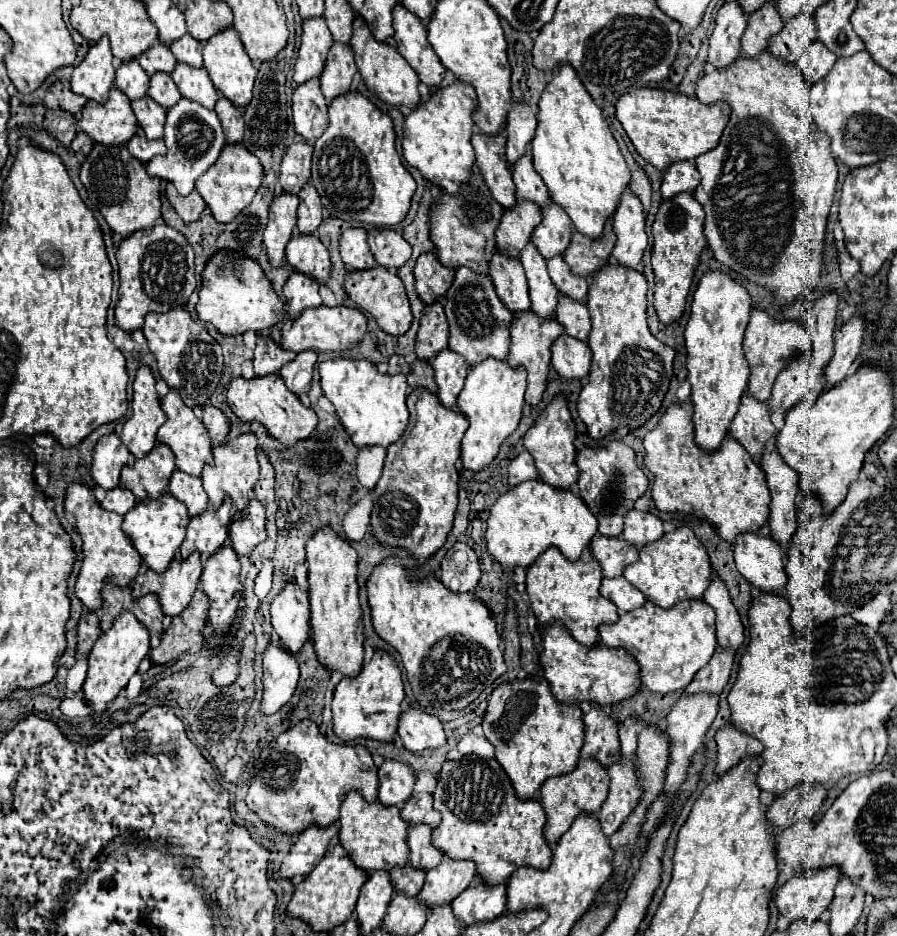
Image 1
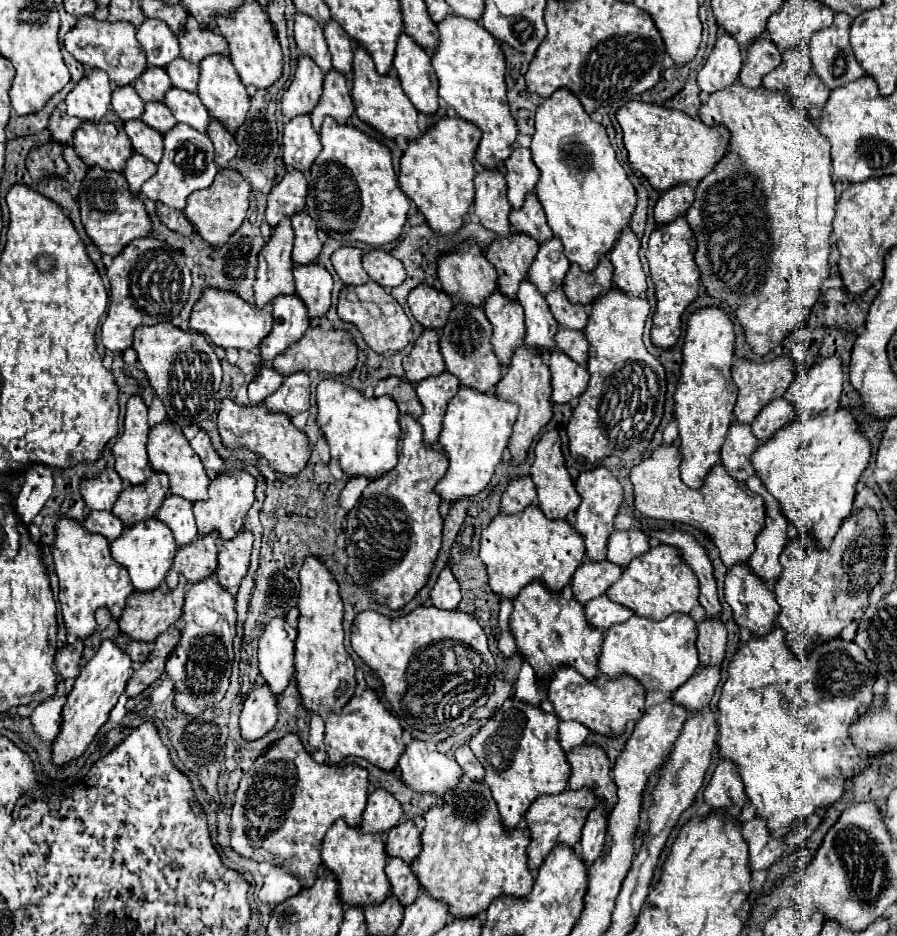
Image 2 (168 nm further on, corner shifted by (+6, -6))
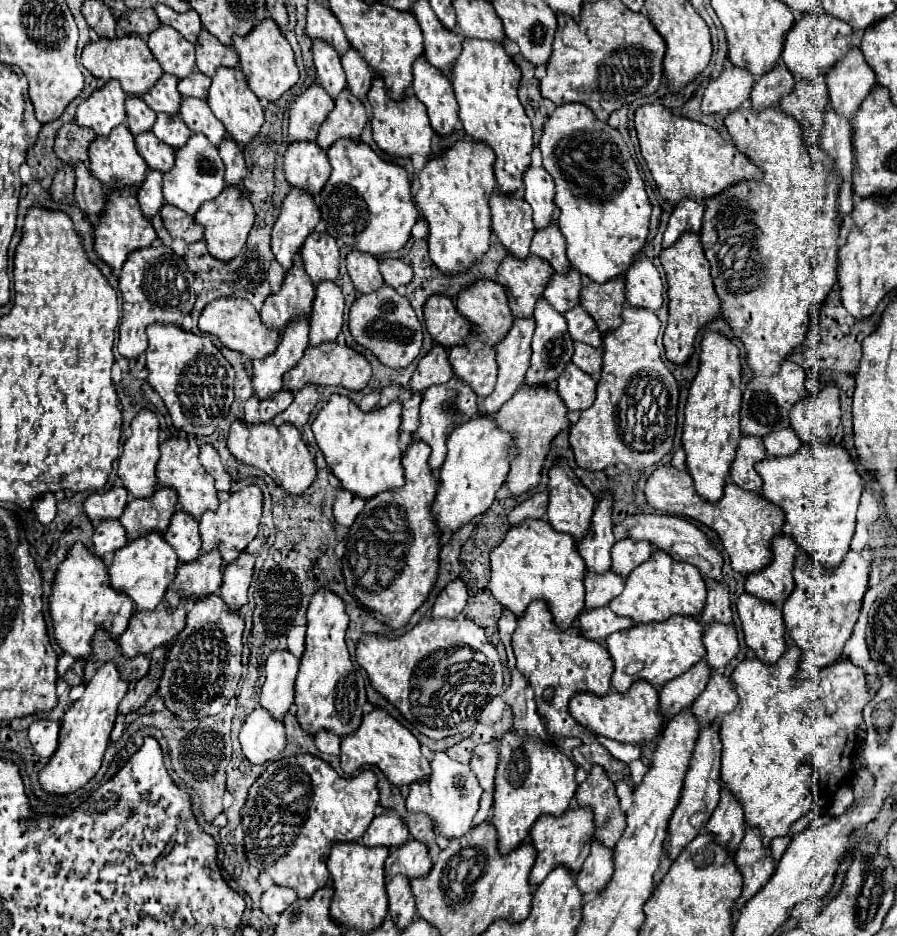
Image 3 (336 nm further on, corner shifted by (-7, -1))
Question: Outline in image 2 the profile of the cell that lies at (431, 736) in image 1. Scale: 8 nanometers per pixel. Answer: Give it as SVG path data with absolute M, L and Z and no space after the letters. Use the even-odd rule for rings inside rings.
M412 739L404 755L398 761L402 769L402 779L414 791L432 791L438 797L448 791L448 787L456 787L462 769L456 759L440 751L430 751L428 745L420 739Z

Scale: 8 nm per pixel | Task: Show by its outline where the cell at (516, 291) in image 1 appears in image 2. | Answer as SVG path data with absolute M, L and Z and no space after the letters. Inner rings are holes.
M496 289L486 299L484 311L494 325L494 353L500 361L504 361L504 367L508 367L514 349L524 339L524 307L518 303L518 299L510 299Z

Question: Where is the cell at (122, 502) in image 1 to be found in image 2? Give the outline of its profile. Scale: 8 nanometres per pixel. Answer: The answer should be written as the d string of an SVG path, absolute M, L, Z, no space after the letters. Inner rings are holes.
M92 511L86 521L84 521L84 527L92 533L100 533L104 535L106 539L116 539L122 529L124 529L124 523L120 521L120 517L116 517L112 511Z

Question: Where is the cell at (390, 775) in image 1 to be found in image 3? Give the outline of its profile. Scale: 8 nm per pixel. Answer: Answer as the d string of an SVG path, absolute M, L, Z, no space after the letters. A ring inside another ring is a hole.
M385 810L383 816L373 818L367 832L359 840L363 846L385 846L385 848L399 848L409 840L407 826L395 814L395 810Z

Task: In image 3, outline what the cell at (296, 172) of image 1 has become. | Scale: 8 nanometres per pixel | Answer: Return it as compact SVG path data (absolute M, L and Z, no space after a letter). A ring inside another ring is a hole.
M295 190L287 194L271 234L273 256L285 272L293 266L293 256L301 252L303 242L315 230L319 220L321 212L313 198L305 198L305 194L297 194Z

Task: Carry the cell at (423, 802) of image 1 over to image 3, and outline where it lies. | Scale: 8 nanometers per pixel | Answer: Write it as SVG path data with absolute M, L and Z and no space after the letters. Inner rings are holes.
M409 840L405 846L401 846L401 850L389 852L389 858L385 860L385 880L389 882L397 874L403 874L407 878L425 878L431 868L433 864L429 850L423 844Z

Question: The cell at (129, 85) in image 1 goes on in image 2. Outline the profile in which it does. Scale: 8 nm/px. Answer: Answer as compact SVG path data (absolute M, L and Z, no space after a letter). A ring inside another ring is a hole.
M118 85L112 91L112 109L122 121L138 119L144 113L144 101L140 99L140 95L136 95L136 89L132 85Z

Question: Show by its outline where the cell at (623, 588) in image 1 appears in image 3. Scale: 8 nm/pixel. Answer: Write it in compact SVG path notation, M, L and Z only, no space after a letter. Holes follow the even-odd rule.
M607 606L597 610L583 610L579 616L579 632L595 642L603 642L613 632L621 632L631 626L631 618L617 618L617 614L613 614Z

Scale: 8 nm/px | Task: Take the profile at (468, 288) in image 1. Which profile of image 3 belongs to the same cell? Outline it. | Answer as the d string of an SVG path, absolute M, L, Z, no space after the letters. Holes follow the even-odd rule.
M471 332L467 346L455 346L449 350L449 362L453 366L453 374L469 384L479 398L487 398L493 392L497 380L495 350L485 346L477 334Z

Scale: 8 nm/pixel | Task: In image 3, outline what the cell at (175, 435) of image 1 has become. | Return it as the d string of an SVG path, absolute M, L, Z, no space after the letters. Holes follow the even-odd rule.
M169 438L161 444L161 458L157 462L157 480L159 486L169 486L177 492L179 496L179 506L183 512L191 514L195 520L201 518L203 512L207 510L217 510L219 500L217 500L217 490L215 490L215 482L213 478L209 478L209 474L205 474L205 470L201 470L201 462L197 456L193 456L189 452L187 440L181 438Z

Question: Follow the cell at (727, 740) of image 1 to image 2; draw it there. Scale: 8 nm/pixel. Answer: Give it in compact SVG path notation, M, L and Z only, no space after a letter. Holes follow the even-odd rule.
M720 759L708 787L704 789L704 801L710 807L724 807L730 815L738 815L746 803L744 783L738 775L736 763Z

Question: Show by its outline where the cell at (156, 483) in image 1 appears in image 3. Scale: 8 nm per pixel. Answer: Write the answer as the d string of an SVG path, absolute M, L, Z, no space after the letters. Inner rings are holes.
M159 488L151 498L133 498L127 502L119 522L131 540L147 536L149 532L163 534L169 528L171 516L177 510L177 492L169 488Z

